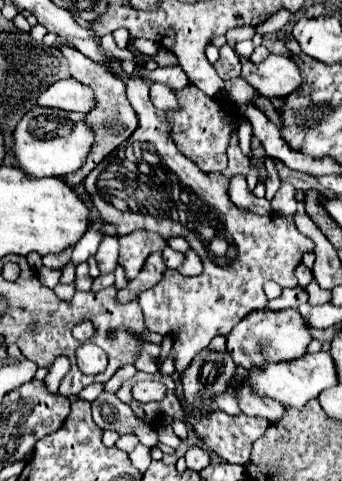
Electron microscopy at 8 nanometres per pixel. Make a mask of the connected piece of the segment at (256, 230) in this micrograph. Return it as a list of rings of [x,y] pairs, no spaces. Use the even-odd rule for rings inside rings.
[[[134,74],[132,78],[126,80],[126,96],[134,110],[138,112],[140,126],[130,136],[130,140],[122,142],[110,156],[106,156],[84,180],[86,192],[98,208],[100,216],[118,226],[118,234],[126,236],[134,230],[148,230],[164,236],[166,240],[174,236],[182,236],[188,240],[190,248],[200,256],[202,260],[202,274],[198,276],[182,276],[176,270],[166,270],[162,280],[154,284],[150,290],[142,292],[138,296],[138,304],[144,314],[146,329],[150,332],[161,335],[172,334],[174,346],[172,352],[176,354],[176,372],[182,374],[194,354],[198,354],[210,340],[218,334],[226,336],[244,316],[248,316],[252,310],[260,310],[266,306],[268,298],[264,296],[264,282],[274,280],[282,288],[296,288],[298,282],[294,278],[296,266],[302,262],[302,256],[306,252],[314,250],[314,244],[306,240],[296,228],[294,228],[294,216],[280,216],[280,214],[268,214],[268,216],[258,216],[250,212],[238,210],[232,200],[228,198],[228,184],[230,178],[236,172],[246,174],[250,170],[250,160],[240,152],[238,146],[238,118],[232,112],[232,100],[224,98],[226,108],[228,108],[228,124],[232,126],[230,134],[230,144],[228,144],[228,166],[218,172],[202,172],[192,160],[188,160],[174,144],[170,136],[170,122],[166,118],[166,112],[154,108],[148,96],[148,82]]]

